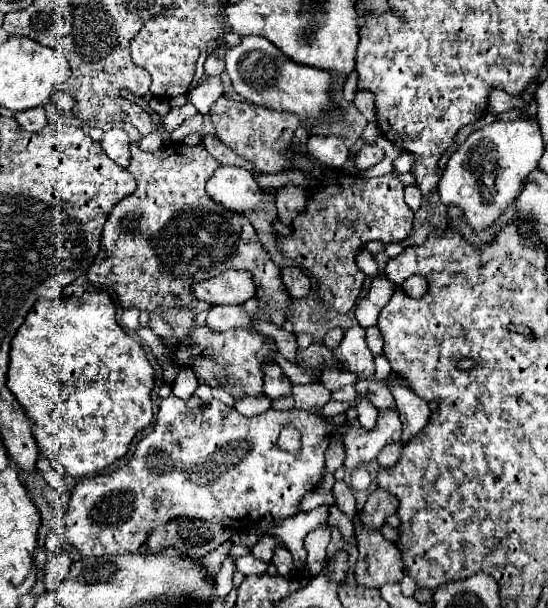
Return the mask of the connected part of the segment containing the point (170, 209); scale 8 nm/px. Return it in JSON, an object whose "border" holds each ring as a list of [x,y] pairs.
{"border":[[[134,142],[130,144],[130,154],[132,158],[126,170],[136,178],[138,186],[130,196],[126,196],[120,204],[116,204],[116,208],[112,210],[110,218],[104,224],[100,238],[100,252],[96,254],[86,274],[96,288],[102,290],[112,288],[122,308],[138,308],[138,310],[154,312],[156,306],[160,306],[164,308],[162,312],[166,312],[166,308],[176,304],[176,306],[190,306],[196,310],[196,313],[200,313],[206,311],[204,309],[210,309],[211,305],[192,296],[192,284],[212,278],[220,270],[244,268],[252,272],[254,282],[258,286],[258,296],[262,296],[272,310],[288,312],[292,308],[280,280],[280,268],[270,260],[250,220],[240,212],[220,206],[206,194],[204,186],[220,164],[216,158],[208,154],[204,146],[186,146],[182,142],[176,142],[156,152],[144,152],[140,150],[138,142]]]}

